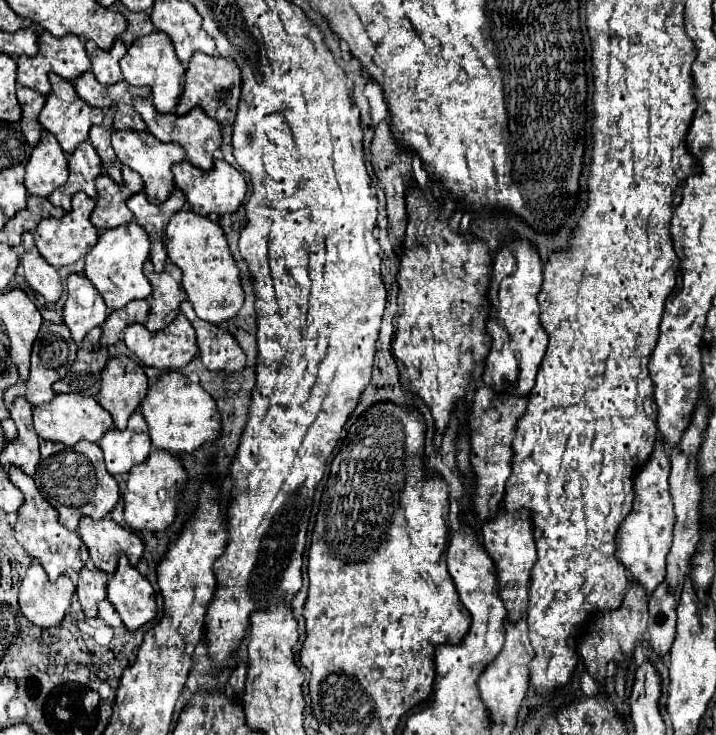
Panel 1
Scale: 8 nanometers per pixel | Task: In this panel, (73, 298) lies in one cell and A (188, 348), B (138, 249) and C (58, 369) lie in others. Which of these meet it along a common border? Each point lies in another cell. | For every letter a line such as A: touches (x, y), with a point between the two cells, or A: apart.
A: apart
B: touches (97, 290)
C: touches (70, 334)

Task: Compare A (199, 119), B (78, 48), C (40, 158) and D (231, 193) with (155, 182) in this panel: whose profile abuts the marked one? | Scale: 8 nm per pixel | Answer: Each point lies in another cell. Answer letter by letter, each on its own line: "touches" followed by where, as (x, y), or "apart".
A: touches (169, 142)
B: apart
C: apart
D: touches (172, 172)

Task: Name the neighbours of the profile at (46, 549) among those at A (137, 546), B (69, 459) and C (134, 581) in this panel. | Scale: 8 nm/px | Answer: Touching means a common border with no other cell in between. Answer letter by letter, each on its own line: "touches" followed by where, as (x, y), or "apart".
A: touches (84, 543)
B: touches (52, 506)
C: apart

